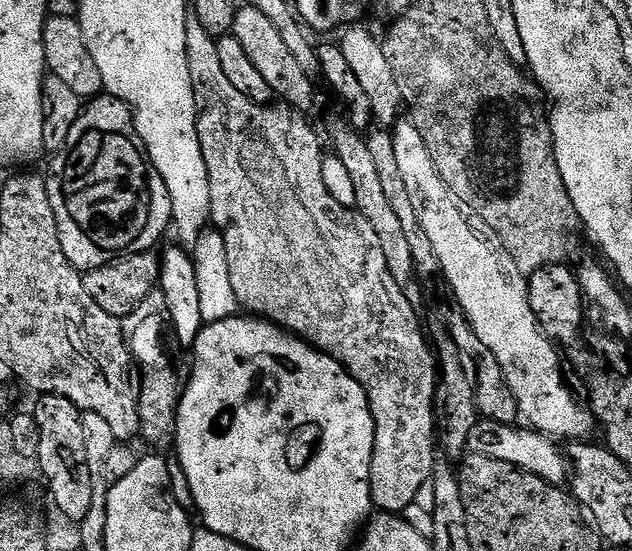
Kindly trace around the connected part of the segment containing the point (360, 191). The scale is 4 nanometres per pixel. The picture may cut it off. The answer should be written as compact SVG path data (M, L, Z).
M331 120L327 124L327 132L331 135L331 144L334 155L341 158L345 165L345 170L353 181L353 191L355 193L355 208L373 226L377 233L377 239L381 242L381 250L385 250L385 262L389 262L389 270L393 278L403 288L408 300L418 301L421 284L415 274L415 263L413 262L413 250L409 250L409 241L405 238L405 233L395 215L395 211L389 206L389 201L381 186L377 166L373 163L373 157L369 154L369 146L366 139L357 131L354 124L343 120Z

